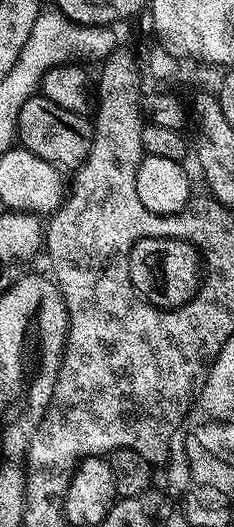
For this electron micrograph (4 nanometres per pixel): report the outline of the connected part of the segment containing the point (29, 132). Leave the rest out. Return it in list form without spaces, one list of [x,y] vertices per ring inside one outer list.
[[[37,94],[29,98],[26,106],[22,106],[18,114],[16,134],[19,147],[28,149],[30,154],[50,162],[55,168],[75,170],[90,154],[92,126],[93,121],[87,115],[62,110],[62,106],[50,102],[42,94]]]

